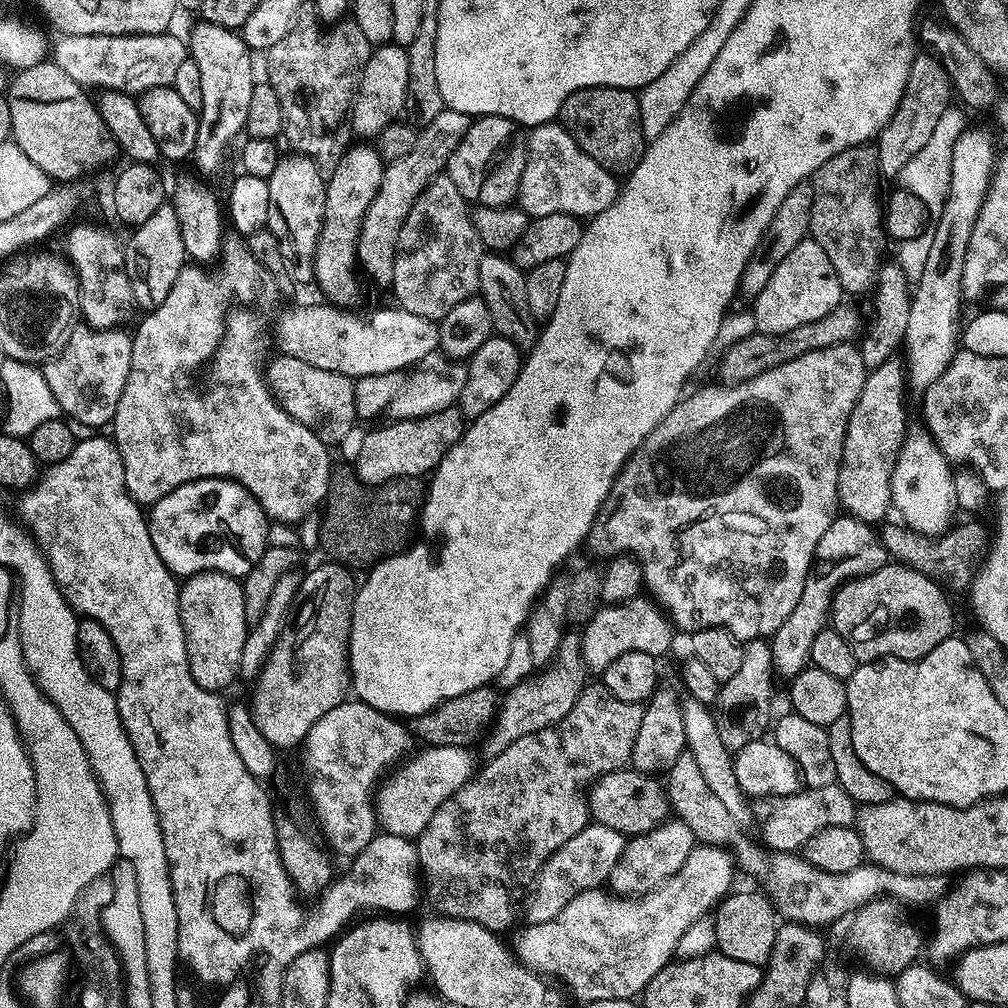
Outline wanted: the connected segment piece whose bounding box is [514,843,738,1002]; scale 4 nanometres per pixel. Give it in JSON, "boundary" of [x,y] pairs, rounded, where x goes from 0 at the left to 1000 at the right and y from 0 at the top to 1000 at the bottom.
{"boundary":[[[691,836],[685,851],[681,851],[677,863],[673,863],[669,871],[662,873],[651,884],[630,891],[616,891],[598,880],[581,883],[562,895],[562,899],[558,899],[558,907],[546,915],[524,917],[521,925],[510,936],[510,943],[520,956],[543,969],[551,970],[577,994],[603,991],[630,993],[638,985],[645,970],[649,970],[649,966],[653,966],[664,955],[673,931],[677,931],[677,927],[681,927],[688,915],[699,912],[727,884],[726,872],[730,869],[730,861],[732,857],[725,844],[712,837]]]}

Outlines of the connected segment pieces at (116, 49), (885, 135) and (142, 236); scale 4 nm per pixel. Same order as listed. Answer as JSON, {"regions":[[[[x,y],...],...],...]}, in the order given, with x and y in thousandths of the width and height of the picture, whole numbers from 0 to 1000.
{"regions":[[[[160,34],[158,36],[68,36],[63,35],[57,44],[53,43],[50,48],[50,60],[53,64],[62,69],[65,69],[65,73],[69,73],[69,77],[73,77],[73,81],[77,81],[85,89],[92,89],[91,87],[107,87],[108,92],[111,93],[138,93],[145,91],[150,87],[165,87],[173,81],[173,72],[176,71],[182,60],[185,59],[185,44],[178,40],[172,34]]],[[[906,59],[901,84],[897,87],[897,98],[893,100],[893,104],[889,106],[880,123],[873,128],[873,134],[868,136],[869,165],[874,176],[892,176],[893,170],[907,153],[915,149],[919,141],[923,141],[923,133],[927,133],[931,117],[935,117],[935,113],[941,110],[942,103],[937,100],[942,95],[941,84],[935,81],[932,74],[925,75],[927,63],[924,59],[921,60]]],[[[164,200],[141,224],[130,227],[131,235],[123,242],[123,267],[129,276],[133,296],[140,307],[150,308],[158,302],[168,301],[175,285],[175,277],[185,265],[181,228],[177,212],[170,201]]]]}

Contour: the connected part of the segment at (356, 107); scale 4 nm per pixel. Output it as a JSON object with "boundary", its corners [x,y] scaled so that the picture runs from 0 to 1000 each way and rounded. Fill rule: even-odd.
{"boundary":[[[386,42],[370,47],[353,86],[353,99],[349,102],[349,129],[354,136],[373,137],[398,114],[396,111],[406,102],[406,77],[405,53],[398,45]]]}

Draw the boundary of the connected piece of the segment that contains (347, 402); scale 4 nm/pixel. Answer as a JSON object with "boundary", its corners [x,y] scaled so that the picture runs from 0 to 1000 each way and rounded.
{"boundary":[[[279,352],[279,357],[267,360],[264,374],[276,400],[292,416],[306,424],[324,442],[336,442],[339,435],[355,419],[351,403],[350,374],[340,373],[331,367],[315,367],[308,359],[296,359],[296,355]]]}

